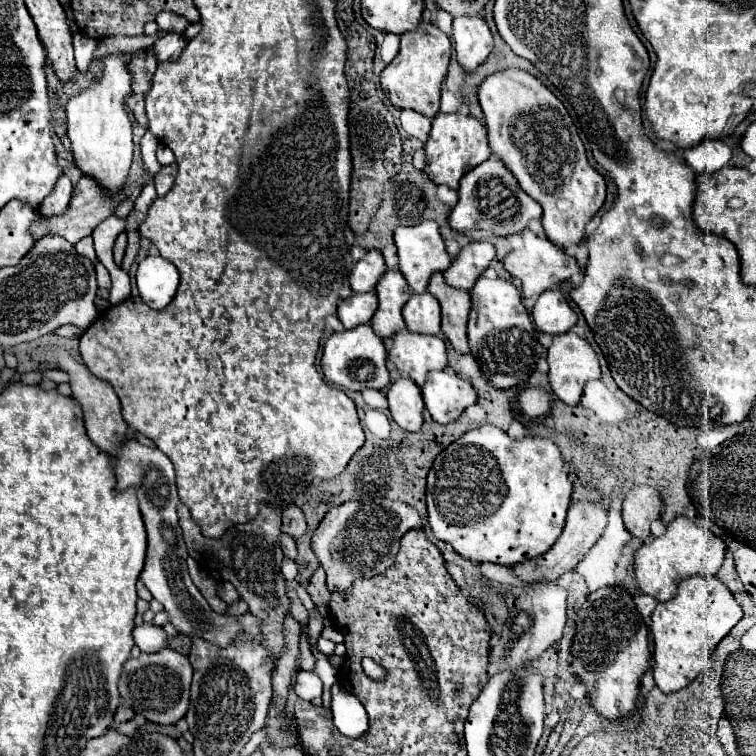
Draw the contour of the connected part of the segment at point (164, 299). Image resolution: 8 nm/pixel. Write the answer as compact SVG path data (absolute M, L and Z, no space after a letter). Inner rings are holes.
M146 256L138 264L136 284L142 300L150 308L166 308L178 288L178 270L172 262L160 256Z

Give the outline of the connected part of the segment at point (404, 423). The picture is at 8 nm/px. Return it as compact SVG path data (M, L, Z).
M400 378L388 388L388 404L396 424L408 432L418 432L424 418L420 388L410 378Z

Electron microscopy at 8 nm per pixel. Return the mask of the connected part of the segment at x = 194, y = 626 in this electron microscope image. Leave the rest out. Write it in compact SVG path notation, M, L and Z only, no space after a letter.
M130 438L114 458L116 458L116 478L118 478L116 488L118 490L126 490L128 486L136 488L140 500L140 512L148 532L148 552L146 552L144 570L140 572L140 580L150 590L150 594L164 606L164 610L168 612L168 620L176 626L178 632L190 638L194 636L204 638L206 642L212 642L220 648L230 646L238 638L244 638L244 628L240 626L238 616L216 614L212 608L208 608L208 602L204 600L204 596L198 592L198 588L188 576L188 568L186 568L188 552L176 514L180 498L176 492L176 474L172 462L158 448L142 446L136 438Z

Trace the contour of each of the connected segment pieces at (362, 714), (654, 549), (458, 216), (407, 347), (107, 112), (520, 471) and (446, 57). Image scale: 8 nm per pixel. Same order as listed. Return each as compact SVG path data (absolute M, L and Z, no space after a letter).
M334 684L330 688L332 694L332 714L334 714L334 726L340 730L340 734L350 738L360 738L368 730L368 714L360 700L354 694L348 694L340 684Z
M678 516L676 520L670 522L666 528L666 534L660 538L654 538L652 542L644 544L636 554L634 554L634 574L636 574L636 584L642 594L648 594L656 598L658 602L666 602L676 596L678 584L694 574L704 576L704 578L714 578L716 572L720 570L726 554L726 544L720 536L712 534L706 528L696 526L684 516Z
M488 158L460 180L460 200L450 214L450 228L456 232L486 230L494 236L512 236L522 232L532 218L542 218L542 206L532 200L498 158Z
M398 332L388 358L396 368L410 376L418 386L424 386L430 370L444 370L448 364L446 344L438 336L420 336L414 332Z
M122 52L104 56L102 78L82 94L70 98L66 108L68 138L72 142L70 150L74 154L74 164L82 174L94 178L108 196L114 196L124 188L132 164L132 122L124 110L124 98L132 92L132 76L126 68L126 60L128 54Z
M480 426L452 442L434 460L428 474L426 504L432 534L452 544L452 548L474 562L494 562L514 566L546 554L560 536L570 506L572 482L564 472L564 462L558 446L546 438L512 440L496 426Z
M420 24L414 32L402 36L398 56L382 70L380 86L396 108L408 108L434 118L440 110L440 88L450 64L450 38L434 24Z

